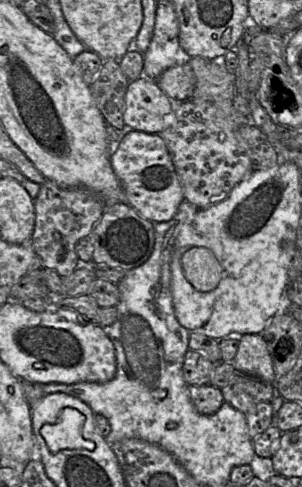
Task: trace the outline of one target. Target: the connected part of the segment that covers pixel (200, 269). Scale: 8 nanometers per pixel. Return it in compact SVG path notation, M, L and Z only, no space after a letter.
M192 247L181 259L185 278L201 292L217 287L222 276L222 266L214 253L206 247Z

